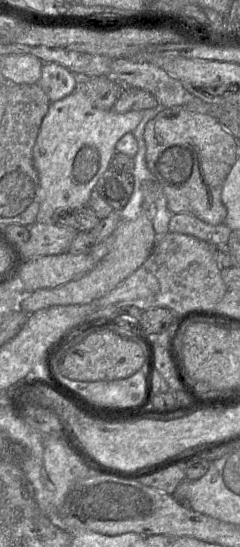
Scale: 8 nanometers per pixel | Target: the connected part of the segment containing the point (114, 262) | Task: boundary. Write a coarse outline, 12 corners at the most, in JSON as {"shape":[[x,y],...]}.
{"shape":[[144,214],[121,221],[83,277],[19,298],[27,315],[88,304],[135,272],[157,243]]}

